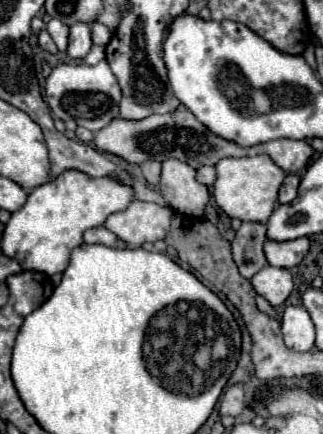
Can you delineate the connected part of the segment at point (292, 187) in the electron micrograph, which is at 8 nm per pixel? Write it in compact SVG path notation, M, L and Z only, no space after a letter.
M288 174L280 186L280 196L278 196L278 202L280 204L288 204L296 198L298 194L298 184L300 184L300 178L296 174Z

